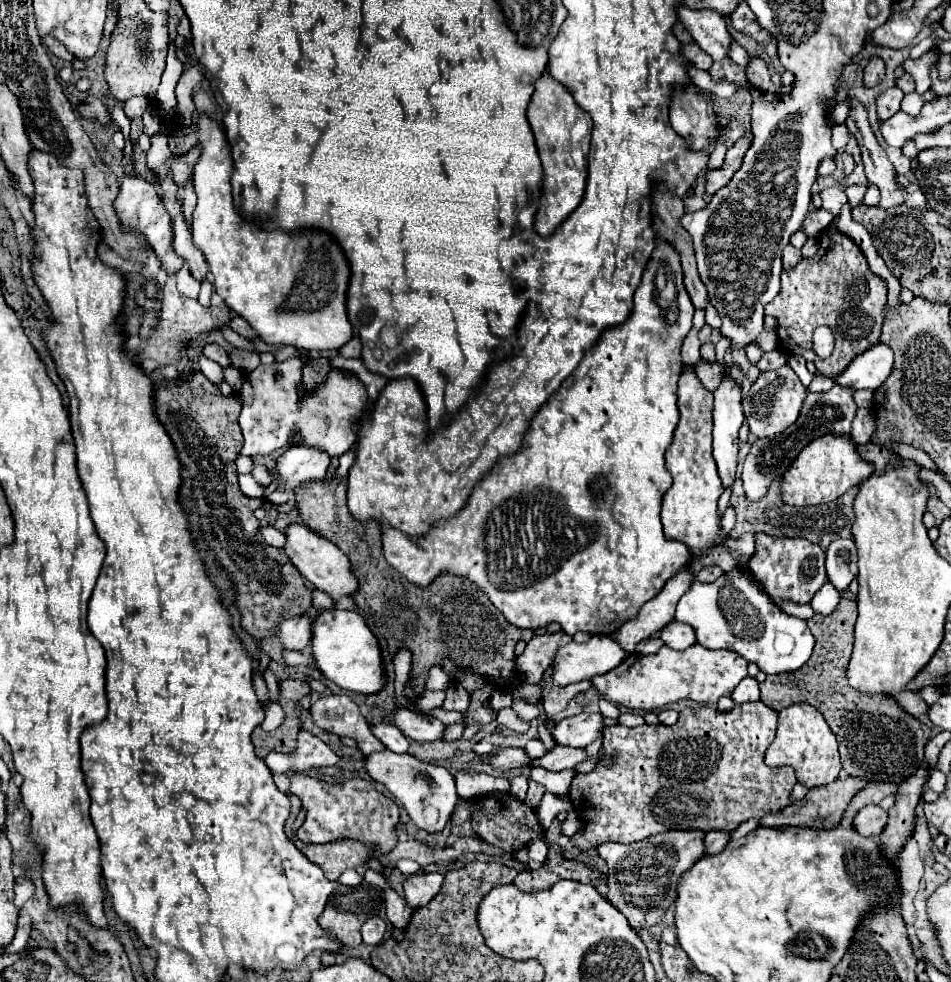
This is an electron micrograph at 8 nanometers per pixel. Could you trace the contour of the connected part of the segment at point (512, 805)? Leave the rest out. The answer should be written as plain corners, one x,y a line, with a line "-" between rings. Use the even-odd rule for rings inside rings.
489,793
477,799
467,799
471,811
473,811
473,831
489,845
495,845
507,853
517,853
523,847
527,847
531,841
543,837
545,829
539,823
539,817
535,809
527,807
523,801
513,797
511,793

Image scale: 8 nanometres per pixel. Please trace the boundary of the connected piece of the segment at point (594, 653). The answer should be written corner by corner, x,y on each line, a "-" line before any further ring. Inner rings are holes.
593,635
587,643
571,641
567,647
561,647
555,657
553,683
565,686
603,675
619,667
625,657
627,651
611,635

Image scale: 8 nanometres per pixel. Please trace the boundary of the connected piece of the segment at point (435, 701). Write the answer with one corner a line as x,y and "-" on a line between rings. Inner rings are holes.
427,691
425,695
419,697
419,709
421,711
431,711
431,709
437,709
443,705
443,699
445,699
445,691

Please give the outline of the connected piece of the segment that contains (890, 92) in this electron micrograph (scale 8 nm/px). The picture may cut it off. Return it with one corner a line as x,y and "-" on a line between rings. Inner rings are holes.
893,87
893,89
887,89
885,93
881,93
877,99
879,121
893,117
901,109
901,99
903,99
903,91
899,87

